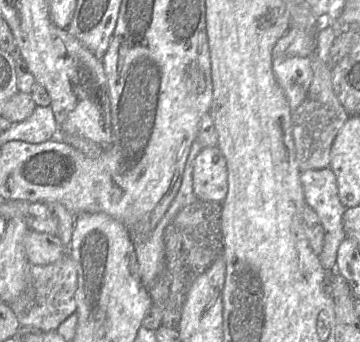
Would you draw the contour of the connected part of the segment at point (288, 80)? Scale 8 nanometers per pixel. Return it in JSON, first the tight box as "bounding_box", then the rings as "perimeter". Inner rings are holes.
{"bounding_box":[273,56,313,111],"perimeter":[[[277,56],[273,59],[274,76],[292,111],[304,101],[313,79],[310,57]]]}

